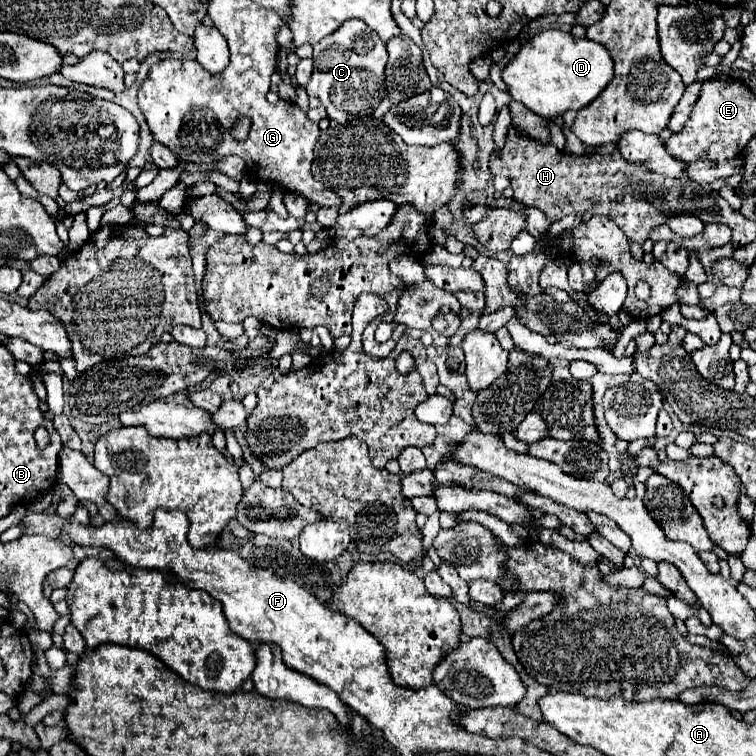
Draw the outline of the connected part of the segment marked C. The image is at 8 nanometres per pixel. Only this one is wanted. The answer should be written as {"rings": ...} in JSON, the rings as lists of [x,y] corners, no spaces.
{"rings":[[[349,19],[335,33],[321,39],[313,49],[313,77],[305,87],[309,97],[317,97],[327,109],[329,117],[339,123],[347,121],[349,117],[357,119],[373,115],[373,111],[379,107],[379,101],[387,97],[387,49],[377,33],[369,29],[363,21]]]}

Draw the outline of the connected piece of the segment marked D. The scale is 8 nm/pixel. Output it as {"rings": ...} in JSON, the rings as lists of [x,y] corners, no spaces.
{"rings":[[[547,29],[521,45],[521,51],[503,69],[505,91],[541,117],[557,117],[565,111],[579,111],[589,105],[611,81],[613,61],[607,49],[589,39],[575,39],[571,33]]]}

